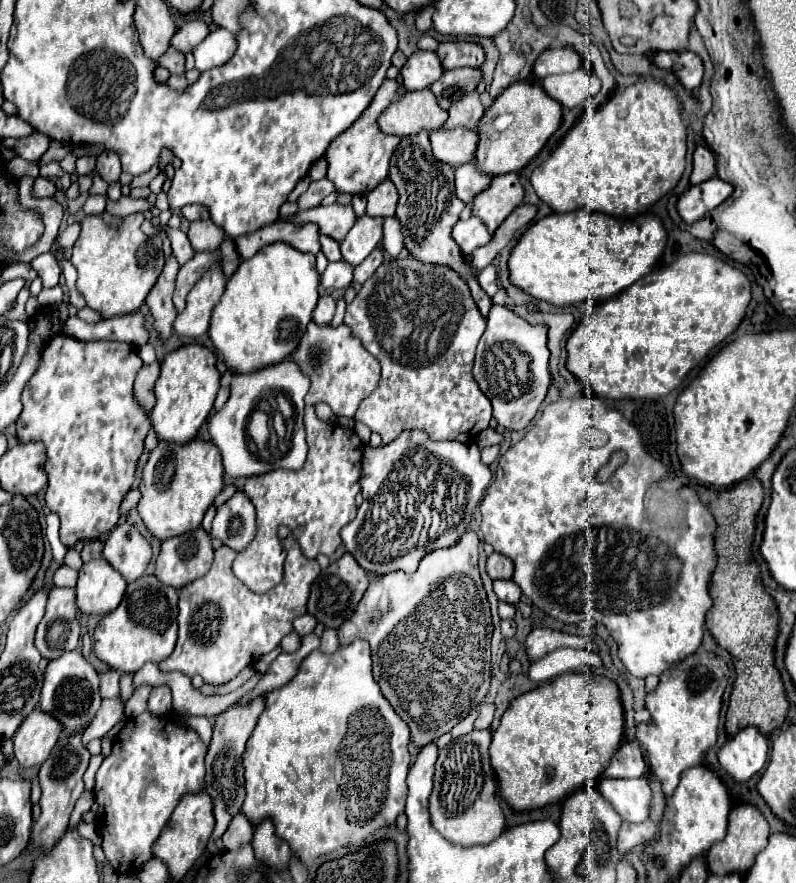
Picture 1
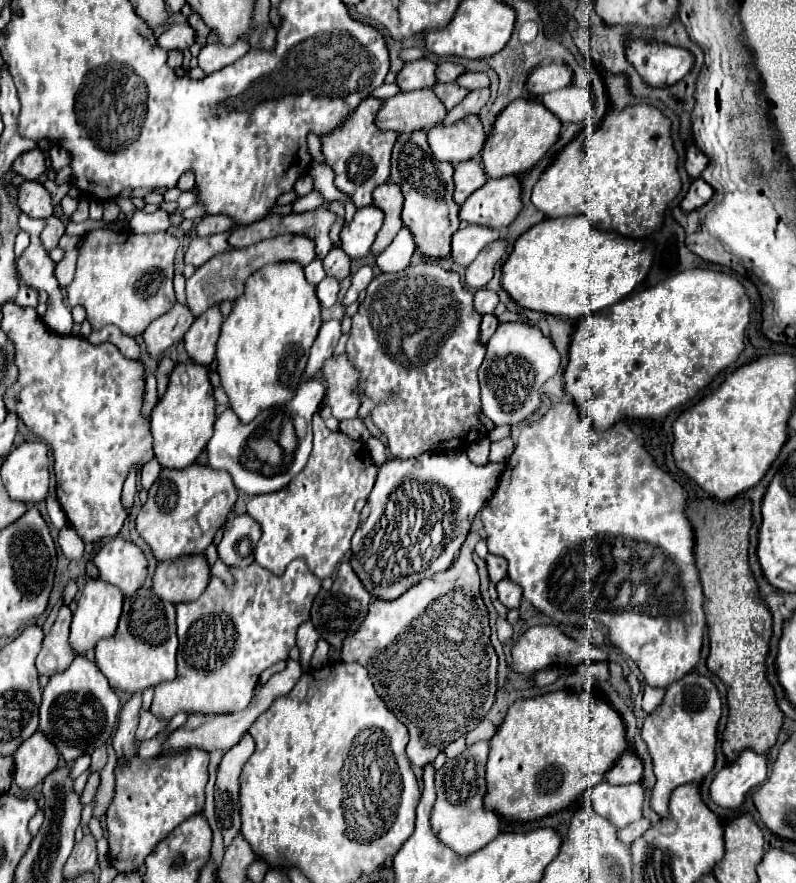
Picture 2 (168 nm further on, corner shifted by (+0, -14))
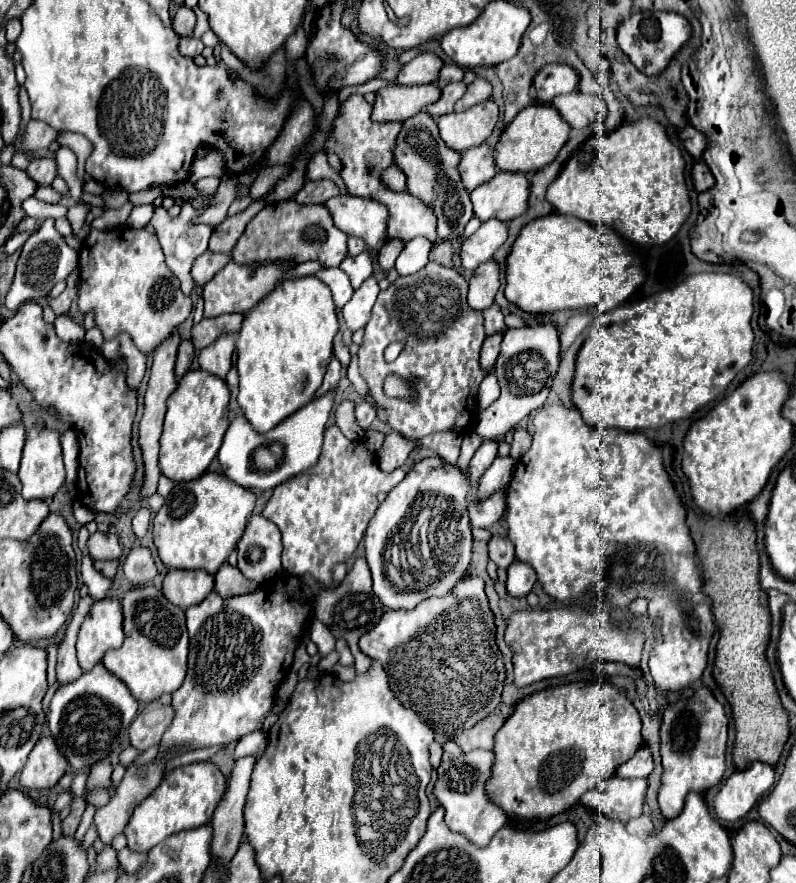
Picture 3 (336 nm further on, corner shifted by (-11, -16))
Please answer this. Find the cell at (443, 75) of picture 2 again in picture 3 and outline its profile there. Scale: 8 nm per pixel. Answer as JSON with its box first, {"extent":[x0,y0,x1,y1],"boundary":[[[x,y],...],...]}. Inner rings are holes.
{"extent":[438,64,464,86],"boundary":[[[444,64],[442,70],[440,70],[440,76],[438,76],[438,86],[446,86],[450,82],[460,82],[464,76],[464,70],[456,64]]]}

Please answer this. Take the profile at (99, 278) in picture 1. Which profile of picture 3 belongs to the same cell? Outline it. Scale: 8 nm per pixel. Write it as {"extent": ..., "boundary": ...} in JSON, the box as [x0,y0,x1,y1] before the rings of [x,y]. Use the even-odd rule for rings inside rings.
{"extent":[78,228,194,354],"boundary":[[[146,228],[92,230],[80,248],[78,268],[78,310],[94,312],[96,328],[104,340],[126,332],[140,352],[152,354],[194,310],[192,298],[180,292],[180,280],[166,266],[156,234]]]}

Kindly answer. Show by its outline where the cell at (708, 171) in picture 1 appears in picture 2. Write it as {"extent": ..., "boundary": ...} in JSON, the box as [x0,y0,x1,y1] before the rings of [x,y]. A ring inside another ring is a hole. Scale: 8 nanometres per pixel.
{"extent":[685,146,709,178],"boundary":[[[689,146],[687,148],[687,160],[685,160],[685,168],[689,172],[691,178],[699,178],[703,174],[703,170],[707,168],[709,158],[697,148],[697,146]]]}

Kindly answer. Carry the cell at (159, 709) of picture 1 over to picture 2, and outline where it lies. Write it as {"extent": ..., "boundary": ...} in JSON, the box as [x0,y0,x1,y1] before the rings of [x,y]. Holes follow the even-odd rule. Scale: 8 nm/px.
{"extent":[135,710,169,742],"boundary":[[[141,710],[141,712],[139,712],[139,726],[137,726],[135,738],[137,738],[139,742],[149,740],[149,738],[161,734],[161,732],[167,728],[167,724],[169,724],[167,720],[157,718],[155,714],[151,714],[151,710]]]}

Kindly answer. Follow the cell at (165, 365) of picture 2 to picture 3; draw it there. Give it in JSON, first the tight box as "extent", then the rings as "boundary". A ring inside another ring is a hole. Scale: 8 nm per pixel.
{"extent":[176,340,196,380],"boundary":[[[182,340],[178,346],[178,358],[176,358],[176,380],[180,380],[184,376],[184,372],[188,372],[194,356],[196,356],[196,350],[194,350],[192,342]]]}

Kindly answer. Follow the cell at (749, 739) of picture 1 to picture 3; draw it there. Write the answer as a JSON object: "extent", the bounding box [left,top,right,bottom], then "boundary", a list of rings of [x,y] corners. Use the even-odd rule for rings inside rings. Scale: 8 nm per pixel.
{"extent":[714,762,774,820],"boundary":[[[756,762],[746,770],[730,774],[714,798],[714,812],[720,820],[740,820],[774,784],[774,768]]]}

